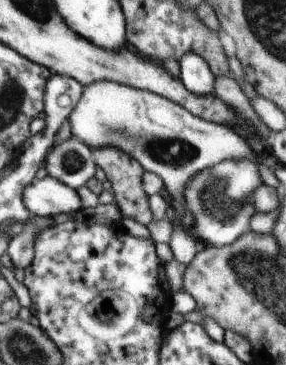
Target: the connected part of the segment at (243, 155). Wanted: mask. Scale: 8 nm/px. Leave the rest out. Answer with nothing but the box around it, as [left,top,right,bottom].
[69,81,258,265]

